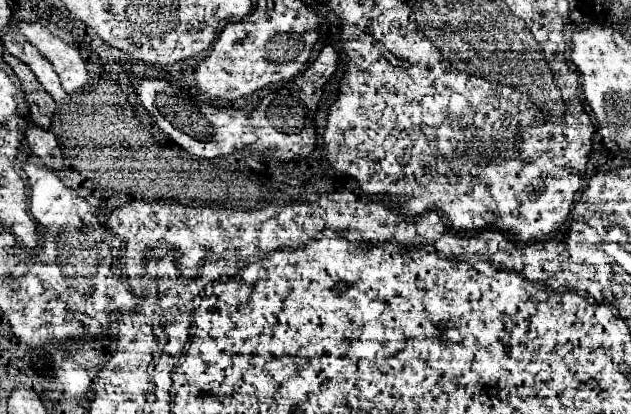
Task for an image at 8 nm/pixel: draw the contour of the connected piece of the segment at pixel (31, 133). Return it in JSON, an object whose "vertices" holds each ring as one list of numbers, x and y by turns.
{"vertices":[[31,126,25,130,25,138,29,142,29,148,41,158,45,166,55,168,55,170,63,166,63,154,51,130,45,130,41,126]]}

